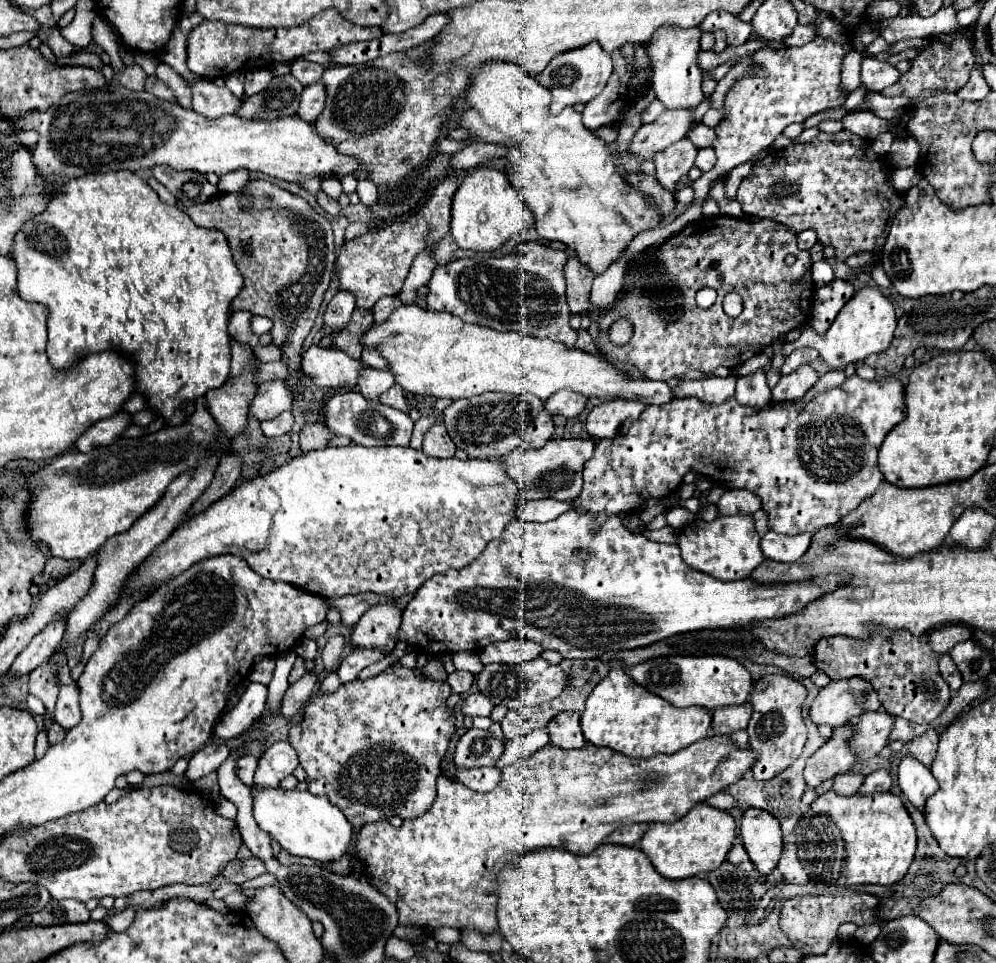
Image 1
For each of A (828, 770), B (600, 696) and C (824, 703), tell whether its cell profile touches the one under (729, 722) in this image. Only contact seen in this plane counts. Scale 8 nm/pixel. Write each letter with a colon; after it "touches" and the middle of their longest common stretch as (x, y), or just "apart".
A: apart
B: touches (711, 722)
C: apart

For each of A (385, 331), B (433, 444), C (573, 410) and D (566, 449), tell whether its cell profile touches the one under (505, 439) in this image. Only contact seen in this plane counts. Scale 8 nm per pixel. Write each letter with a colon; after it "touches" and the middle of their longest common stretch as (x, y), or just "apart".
A: touches (501, 392)
B: touches (448, 433)
C: touches (546, 409)
D: touches (524, 447)

